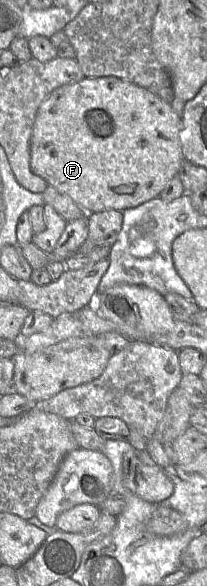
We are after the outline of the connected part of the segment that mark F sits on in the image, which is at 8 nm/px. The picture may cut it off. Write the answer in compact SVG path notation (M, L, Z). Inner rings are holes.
M113 76L84 77L78 82L67 84L54 90L38 108L30 140L30 168L35 175L43 178L49 186L71 197L86 213L111 209L124 211L157 198L171 179L178 174L180 167L185 161L180 142L181 130L182 118L175 113L171 104L164 102L147 89Z

